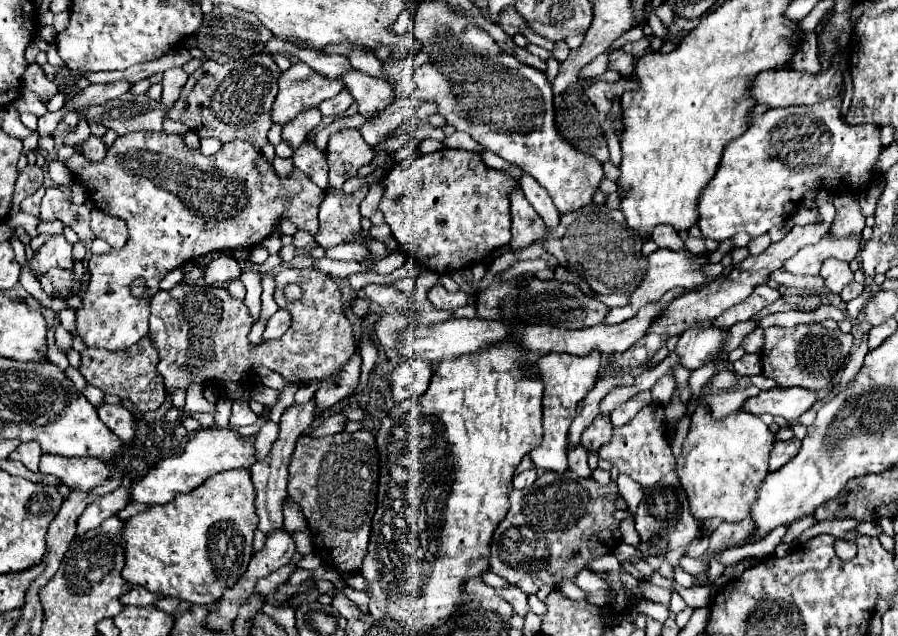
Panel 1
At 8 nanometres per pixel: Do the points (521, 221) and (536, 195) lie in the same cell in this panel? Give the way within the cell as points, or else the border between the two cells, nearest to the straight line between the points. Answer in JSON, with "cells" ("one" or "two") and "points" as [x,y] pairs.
{"cells":"two","points":[[519,187],[519,189],[522,189],[526,200],[530,202],[534,210],[539,214],[539,217],[544,221],[547,229]]}

